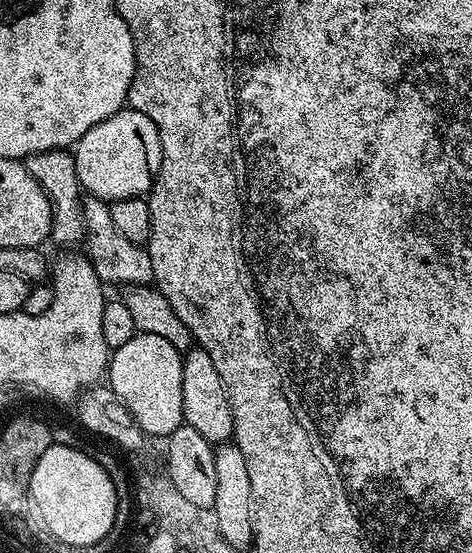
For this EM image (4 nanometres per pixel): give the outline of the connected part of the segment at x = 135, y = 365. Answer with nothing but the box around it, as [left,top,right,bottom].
[109,331,184,438]

